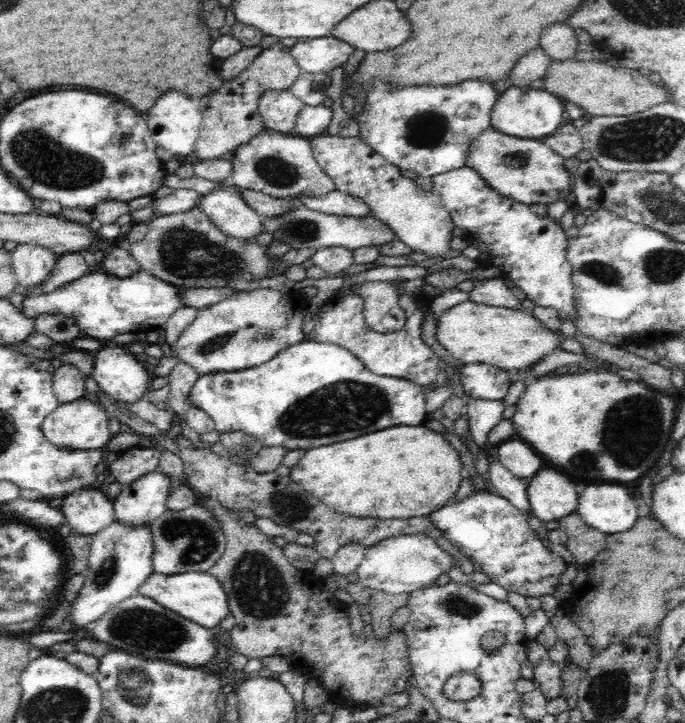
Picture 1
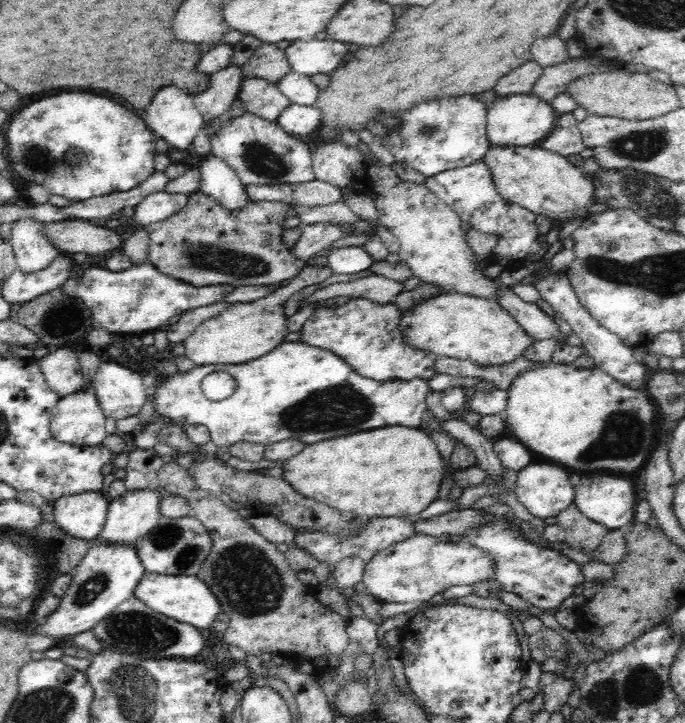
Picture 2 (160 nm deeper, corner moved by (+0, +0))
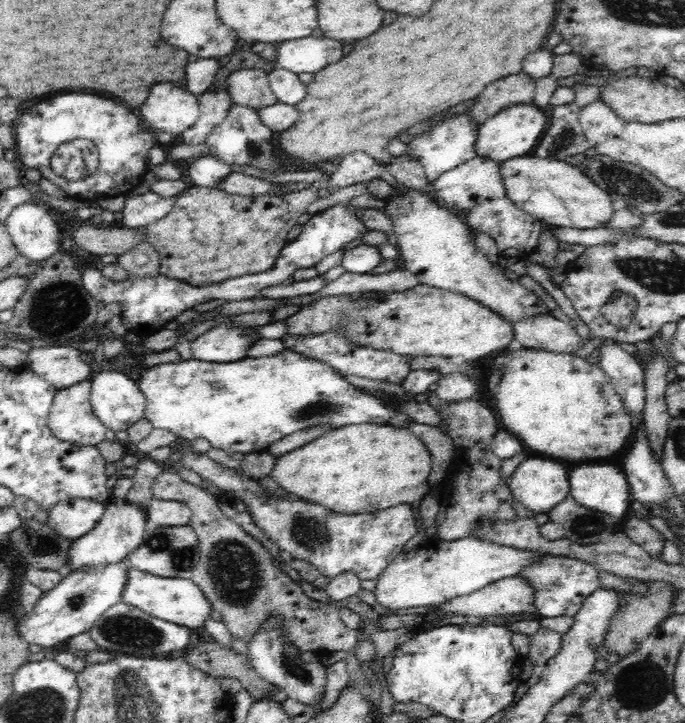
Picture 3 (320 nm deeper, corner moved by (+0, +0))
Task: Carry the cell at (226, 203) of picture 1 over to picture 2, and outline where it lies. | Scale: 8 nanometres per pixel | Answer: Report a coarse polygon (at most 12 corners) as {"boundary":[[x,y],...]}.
{"boundary":[[210,154],[197,168],[199,190],[235,211],[250,202],[245,185]]}

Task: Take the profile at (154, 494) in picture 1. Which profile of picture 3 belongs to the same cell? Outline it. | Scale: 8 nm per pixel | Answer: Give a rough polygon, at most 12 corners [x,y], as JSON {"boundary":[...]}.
{"boundary":[[107,504],[71,542],[67,568],[127,560],[144,542],[147,509]]}

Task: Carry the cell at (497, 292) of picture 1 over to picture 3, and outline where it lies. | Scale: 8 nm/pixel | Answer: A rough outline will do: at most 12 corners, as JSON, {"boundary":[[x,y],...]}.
{"boundary":[[551,313],[522,318],[514,339],[525,349],[573,354],[574,327]]}

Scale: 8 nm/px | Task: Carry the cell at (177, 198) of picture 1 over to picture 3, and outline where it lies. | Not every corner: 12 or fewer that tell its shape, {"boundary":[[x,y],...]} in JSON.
{"boundary":[[150,190],[125,195],[122,224],[154,224],[171,211],[175,197]]}

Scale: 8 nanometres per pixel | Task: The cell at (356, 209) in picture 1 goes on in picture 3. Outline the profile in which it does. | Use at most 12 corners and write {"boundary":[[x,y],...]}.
{"boundary":[[231,172],[218,184],[228,194],[282,195],[278,185]]}

